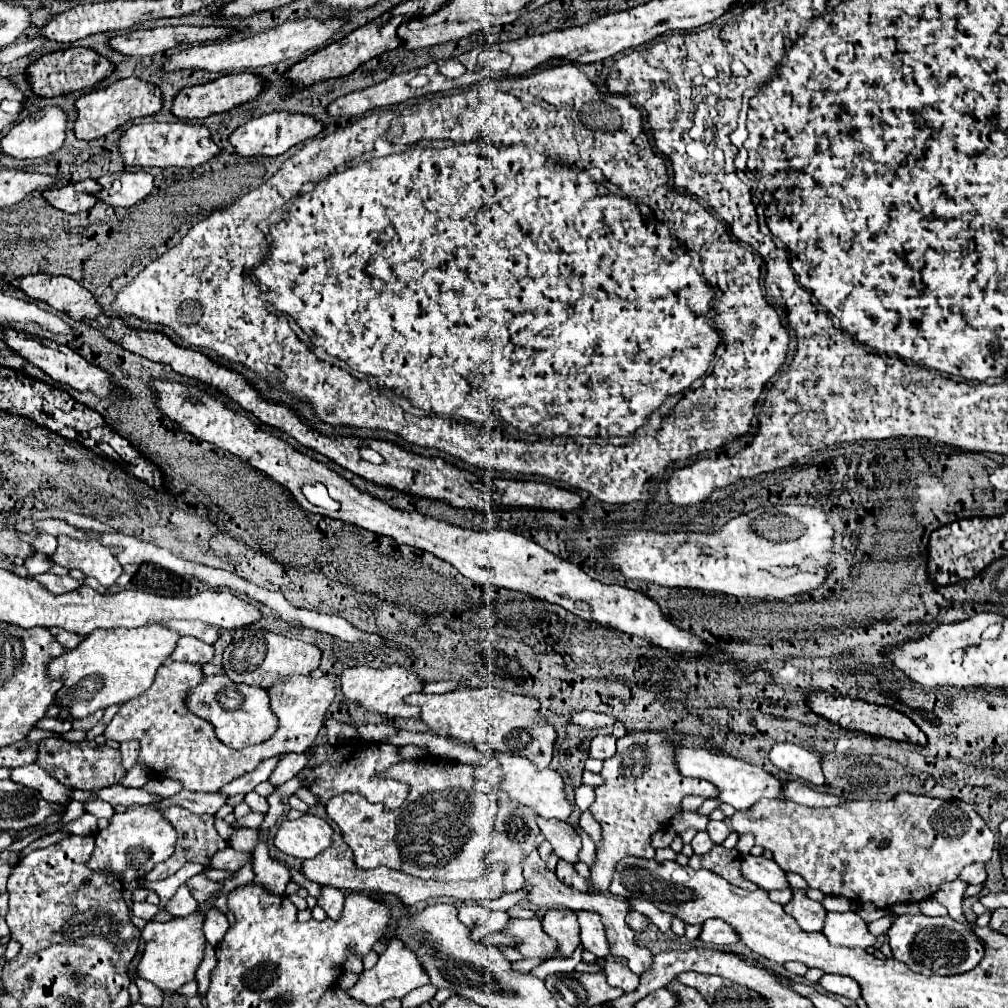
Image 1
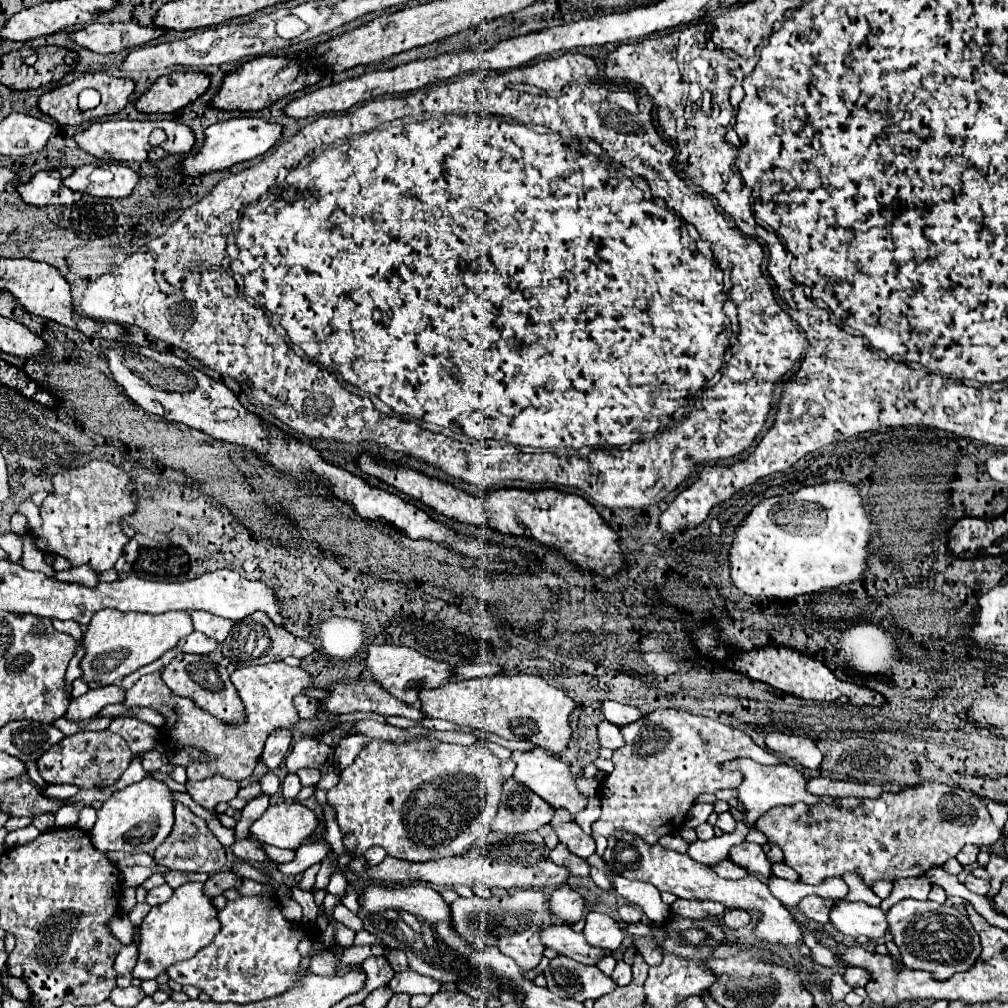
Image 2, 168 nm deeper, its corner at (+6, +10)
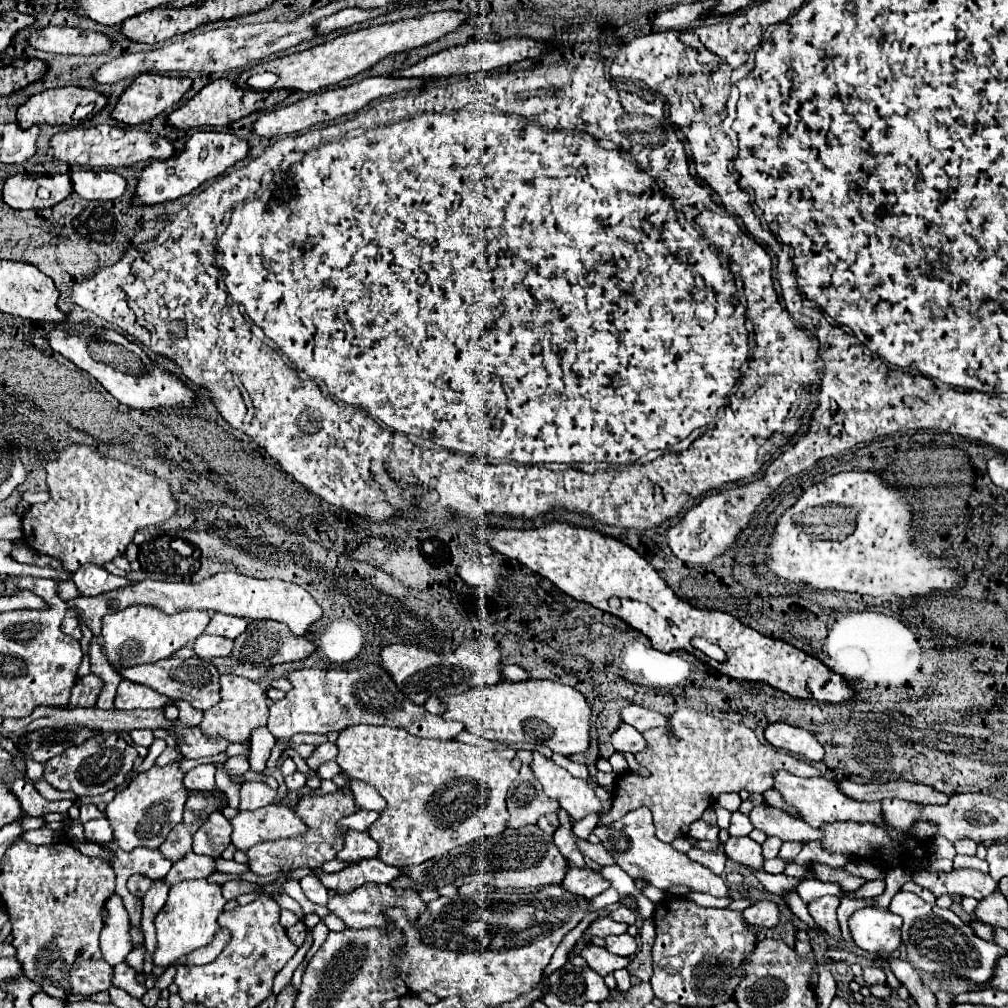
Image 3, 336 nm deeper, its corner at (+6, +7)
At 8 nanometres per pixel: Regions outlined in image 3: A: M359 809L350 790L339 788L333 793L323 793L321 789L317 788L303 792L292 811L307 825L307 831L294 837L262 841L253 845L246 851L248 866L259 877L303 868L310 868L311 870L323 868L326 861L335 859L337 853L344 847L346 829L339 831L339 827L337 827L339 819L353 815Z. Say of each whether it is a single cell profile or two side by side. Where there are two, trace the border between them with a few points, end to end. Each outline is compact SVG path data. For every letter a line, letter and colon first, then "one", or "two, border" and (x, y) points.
A: one

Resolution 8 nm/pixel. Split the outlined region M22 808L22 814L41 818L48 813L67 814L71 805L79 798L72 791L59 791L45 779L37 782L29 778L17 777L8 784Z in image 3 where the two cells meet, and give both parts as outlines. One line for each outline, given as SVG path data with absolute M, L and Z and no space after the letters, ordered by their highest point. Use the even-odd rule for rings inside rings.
M25 775L17 777L13 782L8 784L16 799L19 800L24 816L41 818L48 813L67 814L71 805L74 804L69 800L48 801L40 795L33 784L34 782L26 778Z
M43 777L39 781L34 782L33 785L35 785L35 788L39 791L40 795L48 801L69 800L74 803L79 798L78 795L75 795L72 791L59 791L59 789L55 789L55 787L53 787L53 785L51 786Z

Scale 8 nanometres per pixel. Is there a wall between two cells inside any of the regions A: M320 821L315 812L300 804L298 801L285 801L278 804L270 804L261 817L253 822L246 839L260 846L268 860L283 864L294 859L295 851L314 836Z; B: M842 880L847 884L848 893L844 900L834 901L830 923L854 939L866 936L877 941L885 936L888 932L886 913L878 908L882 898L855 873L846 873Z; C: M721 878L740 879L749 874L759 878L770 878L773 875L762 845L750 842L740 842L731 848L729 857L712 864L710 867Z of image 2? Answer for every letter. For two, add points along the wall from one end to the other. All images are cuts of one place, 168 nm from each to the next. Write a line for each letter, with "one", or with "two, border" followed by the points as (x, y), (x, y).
A: two, border (250, 834), (264, 843), (279, 848), (289, 848), (294, 851)
B: two, border (844, 900), (860, 900), (877, 907)
C: two, border (728, 857), (739, 865), (750, 873)

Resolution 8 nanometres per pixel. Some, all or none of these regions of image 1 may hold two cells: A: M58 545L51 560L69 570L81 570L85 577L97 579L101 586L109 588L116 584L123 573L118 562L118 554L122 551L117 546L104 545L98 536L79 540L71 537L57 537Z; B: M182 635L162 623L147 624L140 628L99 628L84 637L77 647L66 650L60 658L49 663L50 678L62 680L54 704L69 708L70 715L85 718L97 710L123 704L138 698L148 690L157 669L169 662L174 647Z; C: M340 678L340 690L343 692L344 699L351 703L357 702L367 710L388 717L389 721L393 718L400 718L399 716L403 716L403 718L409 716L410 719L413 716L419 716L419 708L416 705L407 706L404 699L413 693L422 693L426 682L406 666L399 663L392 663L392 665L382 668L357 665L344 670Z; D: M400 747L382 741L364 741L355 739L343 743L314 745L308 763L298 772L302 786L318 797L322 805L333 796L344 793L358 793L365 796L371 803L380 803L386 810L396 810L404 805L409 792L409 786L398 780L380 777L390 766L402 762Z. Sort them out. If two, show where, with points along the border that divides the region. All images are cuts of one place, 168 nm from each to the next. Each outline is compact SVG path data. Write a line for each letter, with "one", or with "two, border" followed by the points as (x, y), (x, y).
A: one
B: one
C: one
D: one

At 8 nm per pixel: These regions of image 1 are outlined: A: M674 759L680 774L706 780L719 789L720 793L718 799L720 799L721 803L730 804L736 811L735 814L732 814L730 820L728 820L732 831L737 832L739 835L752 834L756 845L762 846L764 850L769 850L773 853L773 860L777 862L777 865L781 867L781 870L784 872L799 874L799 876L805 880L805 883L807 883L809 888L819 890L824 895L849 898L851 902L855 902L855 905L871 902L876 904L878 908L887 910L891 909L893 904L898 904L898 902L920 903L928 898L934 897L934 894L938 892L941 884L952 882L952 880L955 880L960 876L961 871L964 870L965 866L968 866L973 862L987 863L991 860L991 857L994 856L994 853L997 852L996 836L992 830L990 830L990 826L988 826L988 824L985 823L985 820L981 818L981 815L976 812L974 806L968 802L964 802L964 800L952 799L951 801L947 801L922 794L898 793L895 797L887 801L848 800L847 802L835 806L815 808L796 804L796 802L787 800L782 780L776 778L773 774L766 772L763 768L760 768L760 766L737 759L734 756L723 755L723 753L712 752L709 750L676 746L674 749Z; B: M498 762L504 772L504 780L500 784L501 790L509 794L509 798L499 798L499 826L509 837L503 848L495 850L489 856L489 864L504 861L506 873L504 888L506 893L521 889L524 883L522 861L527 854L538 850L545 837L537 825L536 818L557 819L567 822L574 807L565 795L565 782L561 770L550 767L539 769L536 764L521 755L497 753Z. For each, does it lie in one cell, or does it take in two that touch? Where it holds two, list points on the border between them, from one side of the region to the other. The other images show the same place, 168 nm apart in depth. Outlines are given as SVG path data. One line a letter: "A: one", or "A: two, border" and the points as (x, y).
A: two, border (786, 799), (761, 797), (747, 810), (736, 811)
B: two, border (508, 798), (529, 806), (538, 816)

